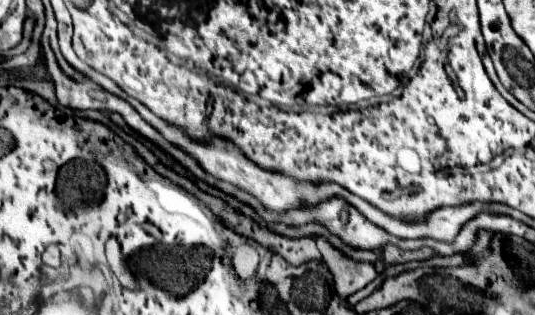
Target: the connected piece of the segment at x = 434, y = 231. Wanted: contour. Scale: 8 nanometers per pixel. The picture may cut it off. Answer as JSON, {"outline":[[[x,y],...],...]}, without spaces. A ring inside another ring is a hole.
{"outline":[[[462,203],[462,207],[438,207],[438,211],[430,211],[430,215],[426,215],[426,219],[420,219],[418,223],[394,219],[392,215],[386,215],[382,211],[378,225],[388,233],[398,235],[400,239],[434,237],[440,241],[452,241],[460,231],[460,227],[484,209],[492,213],[496,211],[490,209],[486,203]]]}

